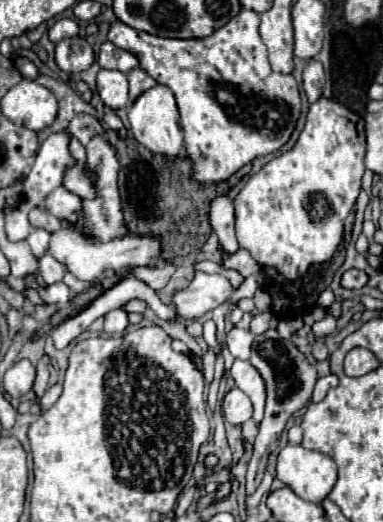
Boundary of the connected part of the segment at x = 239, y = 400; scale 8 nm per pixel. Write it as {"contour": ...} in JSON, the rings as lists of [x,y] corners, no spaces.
{"contour":[[[238,388],[230,390],[222,400],[222,416],[234,426],[242,426],[246,420],[252,418],[250,398]]]}

